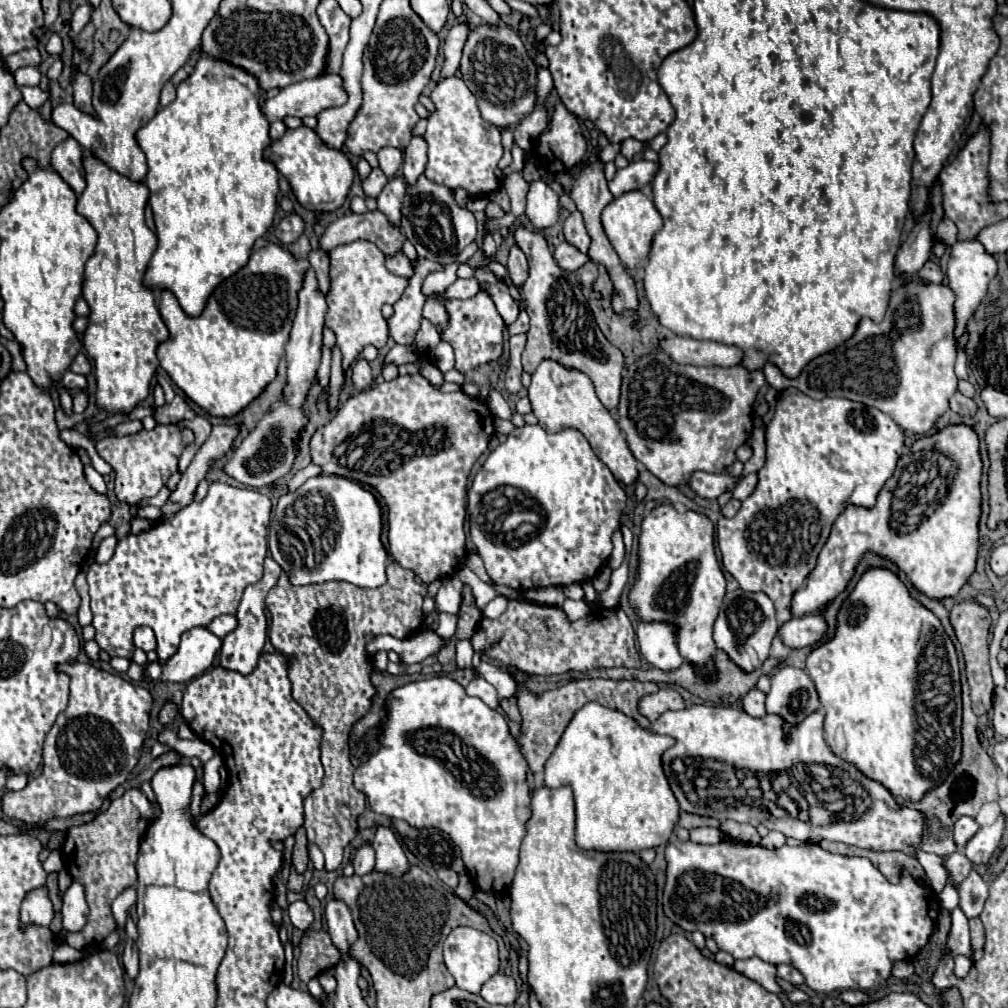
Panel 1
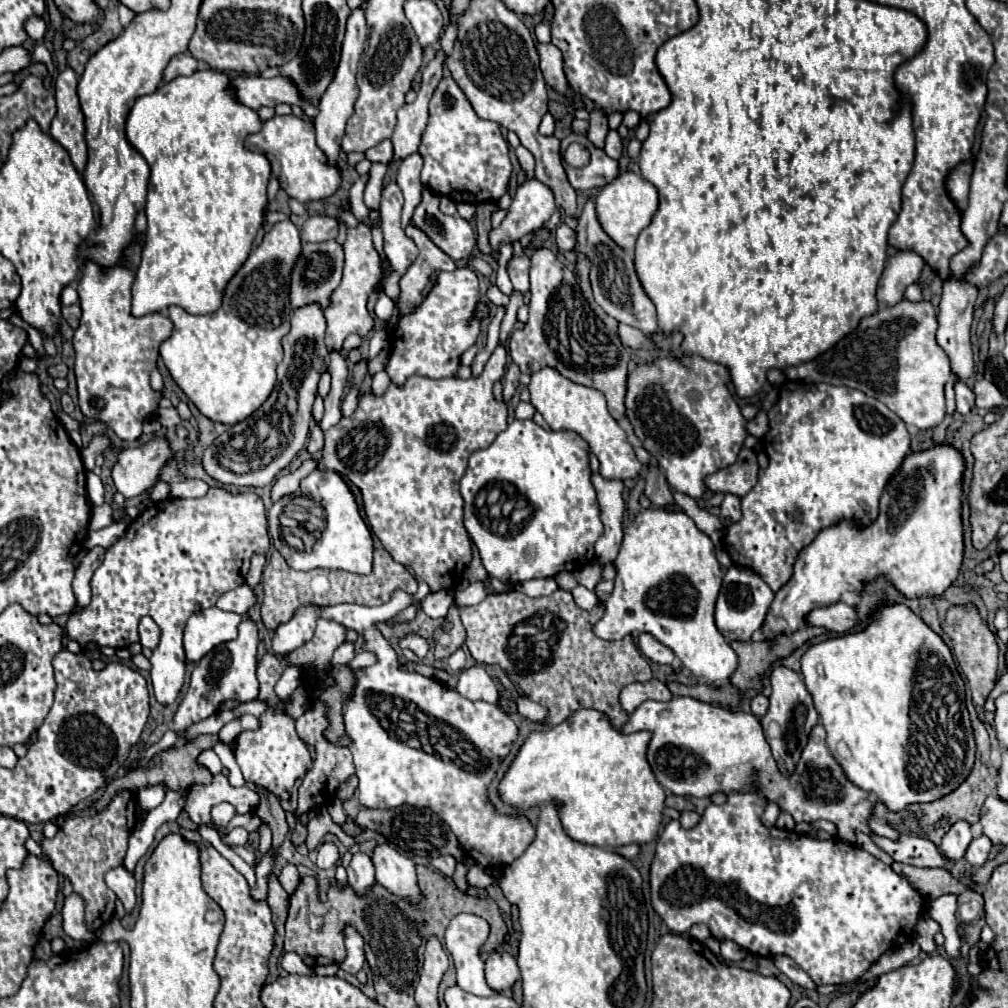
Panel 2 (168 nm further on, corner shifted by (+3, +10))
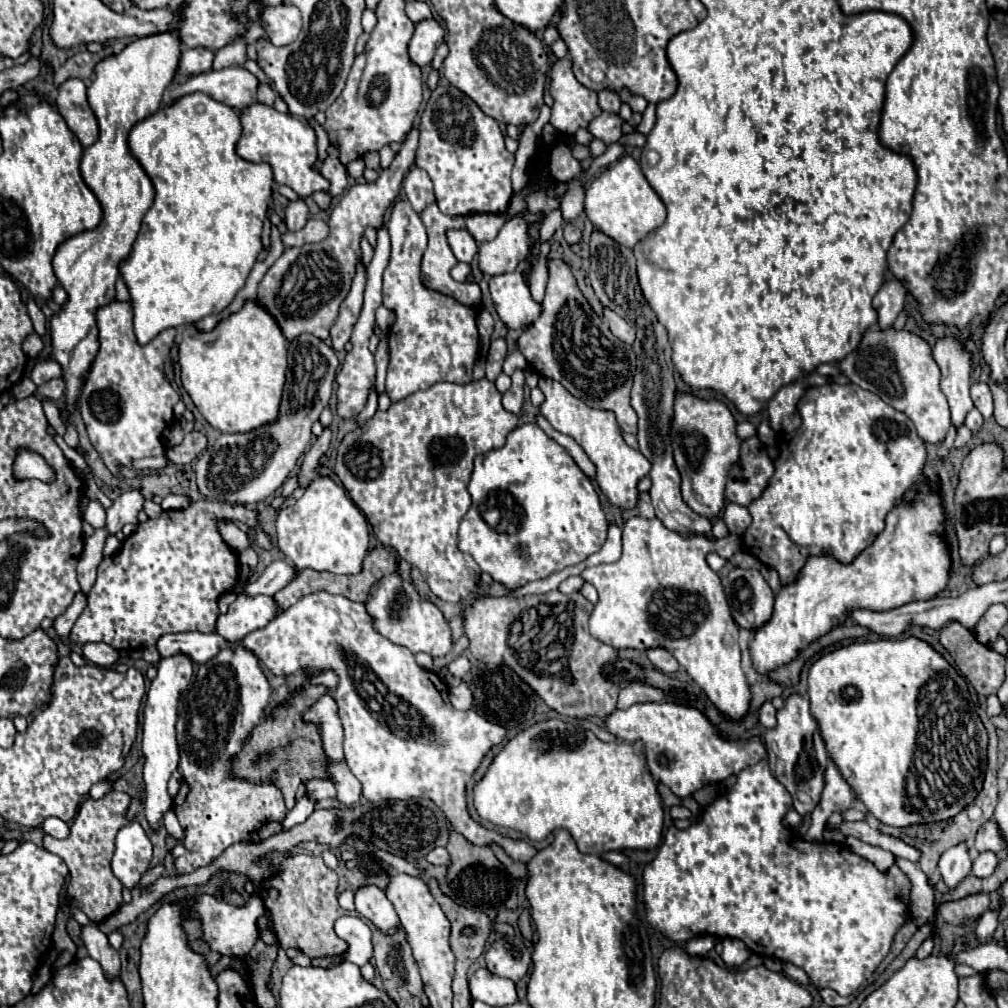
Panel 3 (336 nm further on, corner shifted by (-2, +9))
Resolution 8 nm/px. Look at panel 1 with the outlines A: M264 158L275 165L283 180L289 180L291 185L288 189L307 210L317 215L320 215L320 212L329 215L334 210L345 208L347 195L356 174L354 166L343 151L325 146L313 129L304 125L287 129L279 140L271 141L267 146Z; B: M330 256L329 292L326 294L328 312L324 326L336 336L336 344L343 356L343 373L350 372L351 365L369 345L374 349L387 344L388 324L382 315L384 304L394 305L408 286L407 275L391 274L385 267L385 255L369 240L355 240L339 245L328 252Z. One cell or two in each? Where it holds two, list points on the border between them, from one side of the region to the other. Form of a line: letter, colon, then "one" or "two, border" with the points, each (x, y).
A: one
B: one

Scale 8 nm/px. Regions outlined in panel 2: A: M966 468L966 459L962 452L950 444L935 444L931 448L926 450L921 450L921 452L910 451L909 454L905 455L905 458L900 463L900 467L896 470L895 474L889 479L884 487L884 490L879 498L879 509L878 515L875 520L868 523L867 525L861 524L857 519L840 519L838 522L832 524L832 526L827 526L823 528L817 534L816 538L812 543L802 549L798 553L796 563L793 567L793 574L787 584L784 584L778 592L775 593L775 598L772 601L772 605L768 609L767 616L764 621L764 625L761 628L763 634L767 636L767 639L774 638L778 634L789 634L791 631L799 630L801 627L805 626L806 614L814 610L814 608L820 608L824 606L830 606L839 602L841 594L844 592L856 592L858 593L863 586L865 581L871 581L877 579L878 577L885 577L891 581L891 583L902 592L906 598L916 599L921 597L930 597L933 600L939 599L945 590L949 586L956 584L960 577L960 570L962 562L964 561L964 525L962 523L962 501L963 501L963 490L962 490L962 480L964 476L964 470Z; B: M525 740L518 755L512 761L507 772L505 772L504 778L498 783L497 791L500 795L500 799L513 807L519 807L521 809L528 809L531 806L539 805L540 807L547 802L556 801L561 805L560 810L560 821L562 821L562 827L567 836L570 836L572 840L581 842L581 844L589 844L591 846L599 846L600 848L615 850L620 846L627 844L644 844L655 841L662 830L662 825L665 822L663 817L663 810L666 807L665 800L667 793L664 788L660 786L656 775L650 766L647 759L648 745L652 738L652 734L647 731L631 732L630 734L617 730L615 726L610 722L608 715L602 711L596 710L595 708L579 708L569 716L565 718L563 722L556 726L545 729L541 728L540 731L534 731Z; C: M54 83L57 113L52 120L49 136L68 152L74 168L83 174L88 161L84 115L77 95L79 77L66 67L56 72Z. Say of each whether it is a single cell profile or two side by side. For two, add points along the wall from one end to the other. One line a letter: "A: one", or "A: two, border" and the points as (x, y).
A: one
B: one
C: one

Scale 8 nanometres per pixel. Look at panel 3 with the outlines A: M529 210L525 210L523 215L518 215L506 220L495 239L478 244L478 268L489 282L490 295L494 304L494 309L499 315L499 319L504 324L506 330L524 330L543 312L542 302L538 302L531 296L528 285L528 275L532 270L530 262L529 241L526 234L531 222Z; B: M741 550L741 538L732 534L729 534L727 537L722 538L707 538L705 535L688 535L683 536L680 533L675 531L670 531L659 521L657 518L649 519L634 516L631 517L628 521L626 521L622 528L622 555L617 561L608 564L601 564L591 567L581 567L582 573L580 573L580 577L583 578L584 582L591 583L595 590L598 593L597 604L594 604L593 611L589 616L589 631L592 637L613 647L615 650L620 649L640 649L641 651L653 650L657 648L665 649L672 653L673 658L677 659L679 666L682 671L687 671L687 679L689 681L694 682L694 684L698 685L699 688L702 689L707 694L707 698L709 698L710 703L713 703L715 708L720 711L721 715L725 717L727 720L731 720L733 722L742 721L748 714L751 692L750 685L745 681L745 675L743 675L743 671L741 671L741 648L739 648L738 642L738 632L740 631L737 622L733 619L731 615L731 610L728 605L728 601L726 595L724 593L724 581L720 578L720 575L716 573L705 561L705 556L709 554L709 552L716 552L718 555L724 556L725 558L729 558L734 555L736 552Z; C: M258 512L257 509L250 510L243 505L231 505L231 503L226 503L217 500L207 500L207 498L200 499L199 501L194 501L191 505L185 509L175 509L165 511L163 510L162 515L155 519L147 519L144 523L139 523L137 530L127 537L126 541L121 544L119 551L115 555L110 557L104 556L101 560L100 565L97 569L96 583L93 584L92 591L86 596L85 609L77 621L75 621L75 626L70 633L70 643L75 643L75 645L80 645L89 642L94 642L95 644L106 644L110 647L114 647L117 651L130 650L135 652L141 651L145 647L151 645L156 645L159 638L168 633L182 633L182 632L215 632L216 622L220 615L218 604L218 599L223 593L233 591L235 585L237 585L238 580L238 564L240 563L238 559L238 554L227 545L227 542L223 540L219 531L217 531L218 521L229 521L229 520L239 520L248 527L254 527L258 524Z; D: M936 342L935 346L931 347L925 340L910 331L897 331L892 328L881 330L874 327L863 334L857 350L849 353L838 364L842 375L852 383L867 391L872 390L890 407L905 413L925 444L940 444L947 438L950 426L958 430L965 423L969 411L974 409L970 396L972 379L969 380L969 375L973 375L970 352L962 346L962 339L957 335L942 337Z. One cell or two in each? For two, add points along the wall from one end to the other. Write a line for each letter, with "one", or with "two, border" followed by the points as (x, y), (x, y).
A: two, border (529, 254), (511, 271), (494, 274), (487, 279)
B: one
C: one
D: two, border (932, 347), (930, 353), (940, 372), (939, 388), (949, 407), (951, 425)

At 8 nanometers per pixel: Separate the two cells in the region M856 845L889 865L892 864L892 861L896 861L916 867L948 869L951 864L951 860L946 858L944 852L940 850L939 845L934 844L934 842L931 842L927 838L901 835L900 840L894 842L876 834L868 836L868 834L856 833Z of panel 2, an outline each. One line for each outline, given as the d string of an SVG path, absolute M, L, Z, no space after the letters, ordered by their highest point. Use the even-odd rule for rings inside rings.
M856 833L856 845L859 848L866 850L866 852L870 852L870 854L873 854L876 858L882 860L882 862L889 865L892 864L893 858L890 857L889 854L883 853L883 851L874 843L872 837L868 836L868 834Z
M873 834L872 840L883 853L889 854L893 861L916 867L948 869L951 860L940 850L939 845L927 838L901 835L898 842Z

